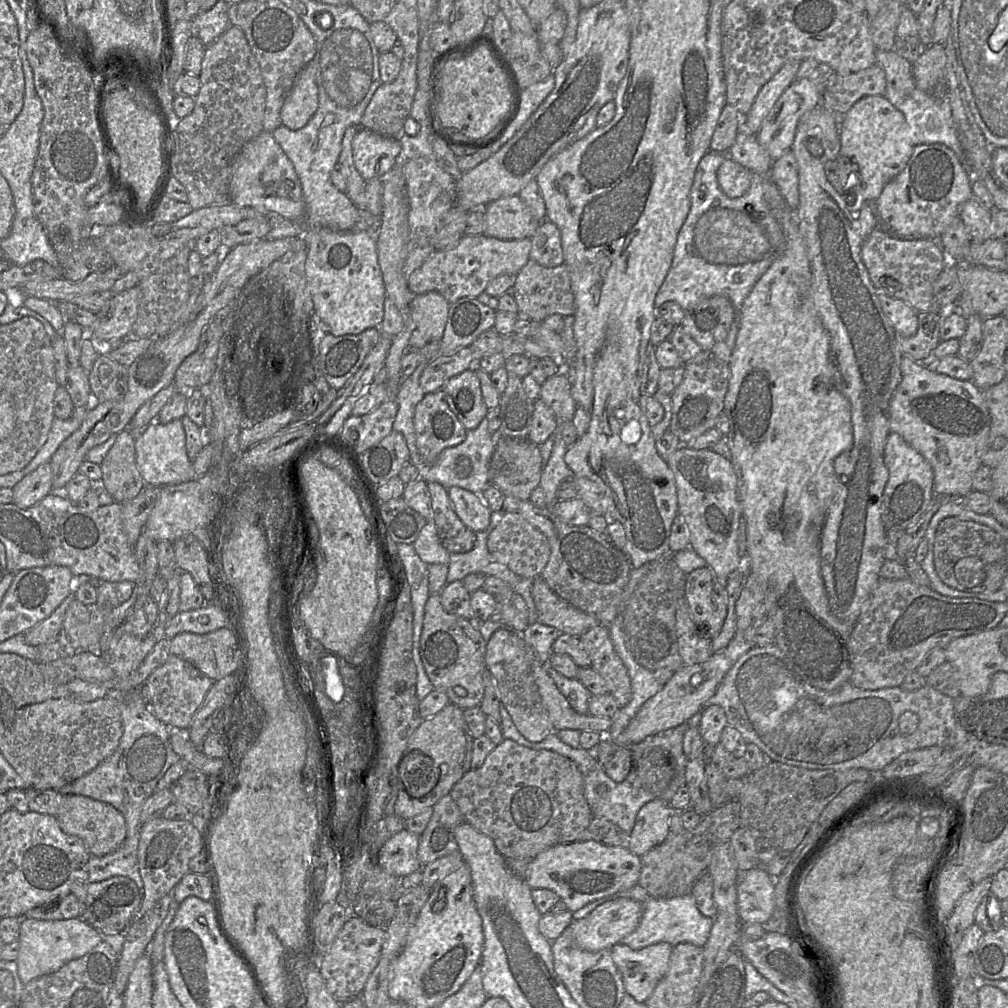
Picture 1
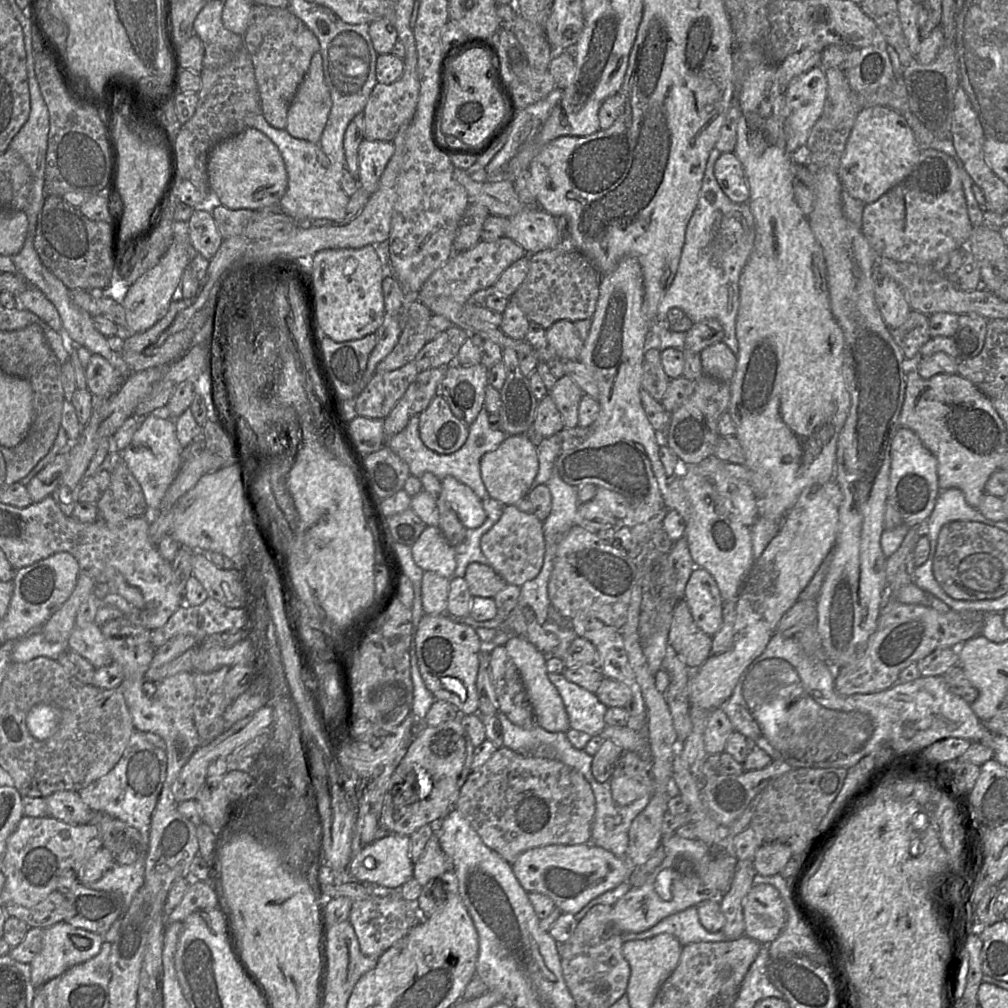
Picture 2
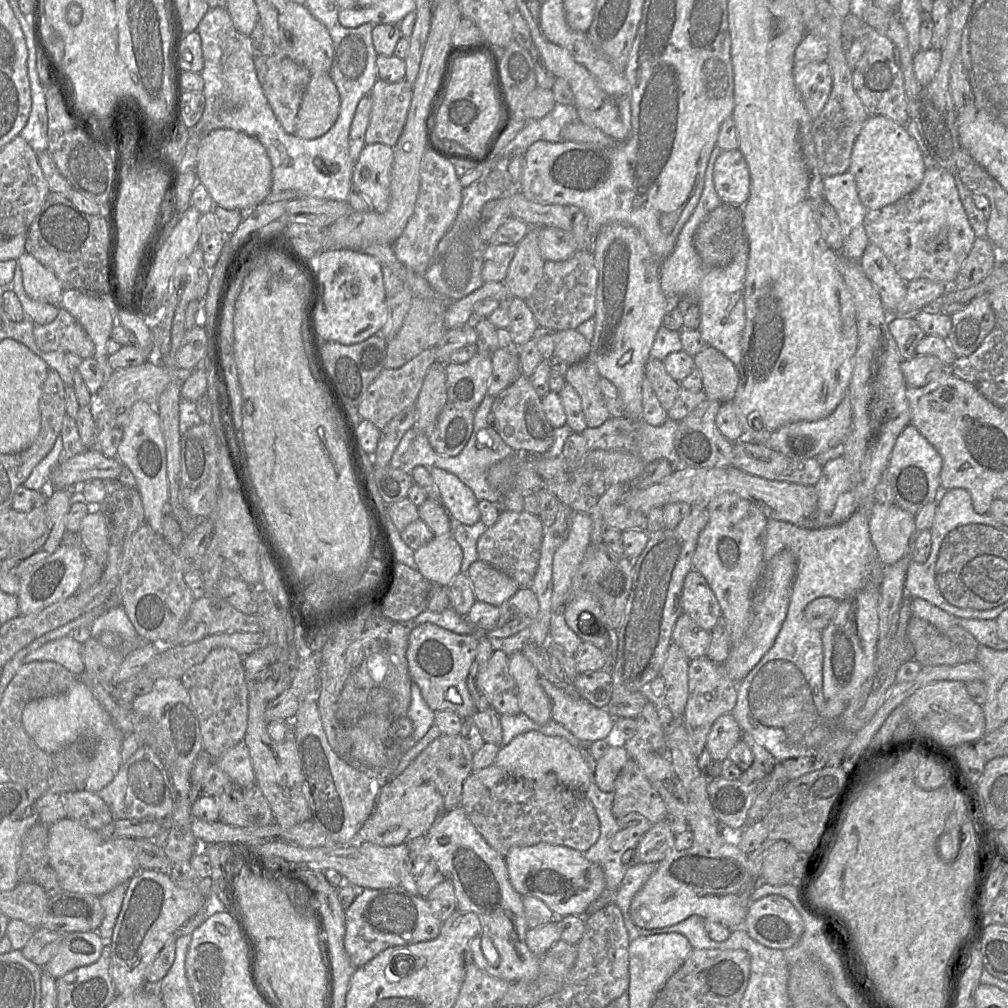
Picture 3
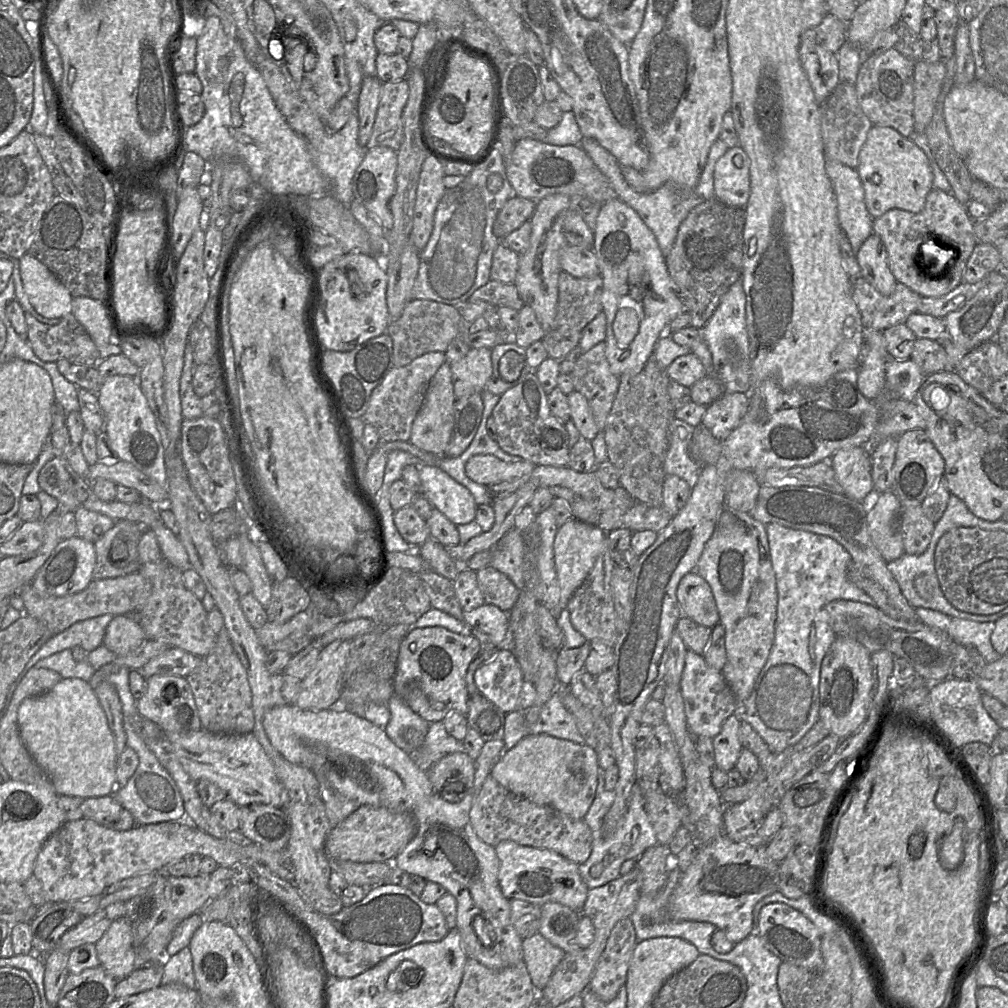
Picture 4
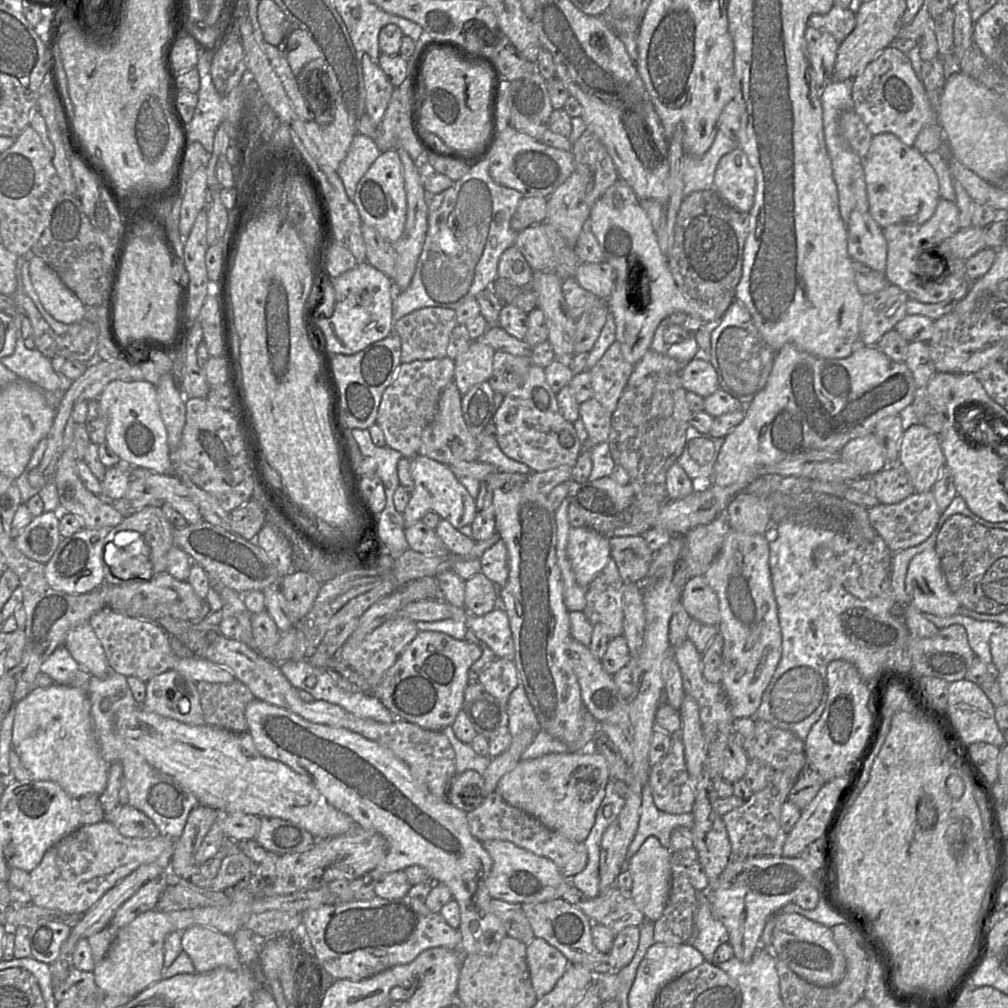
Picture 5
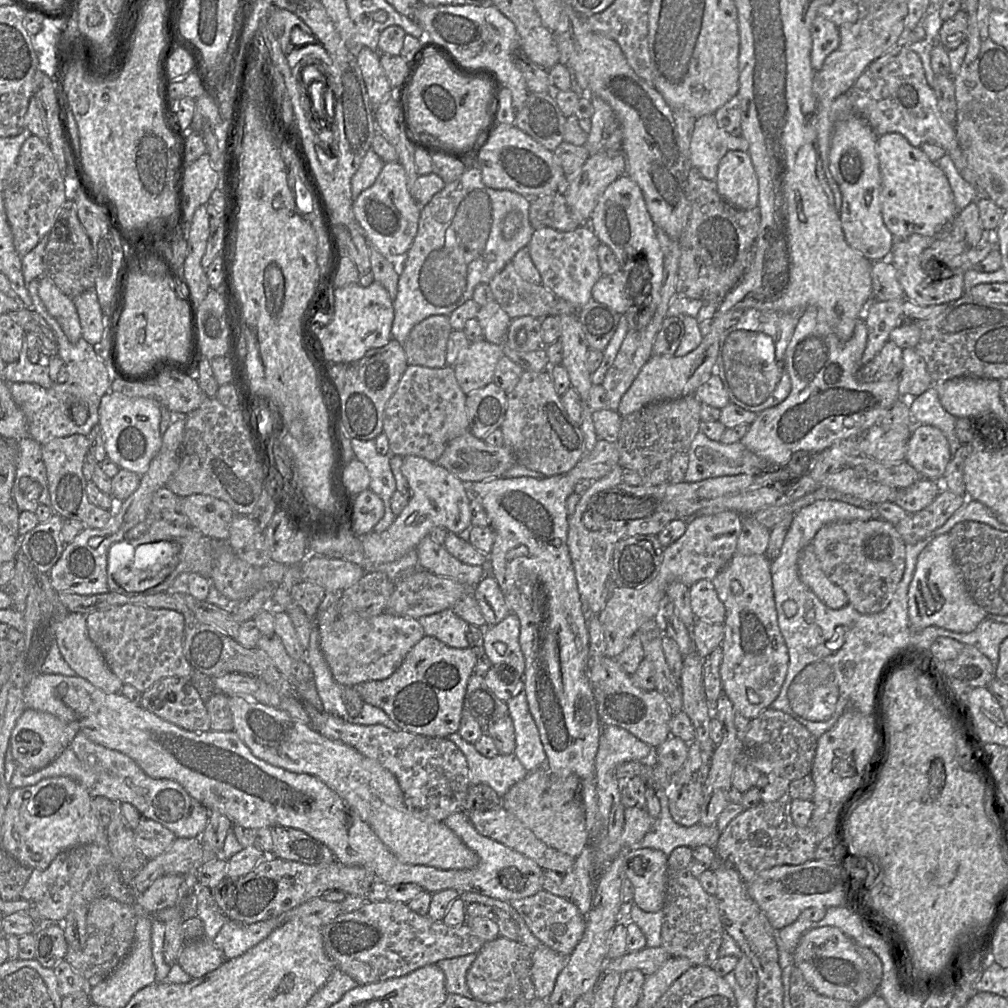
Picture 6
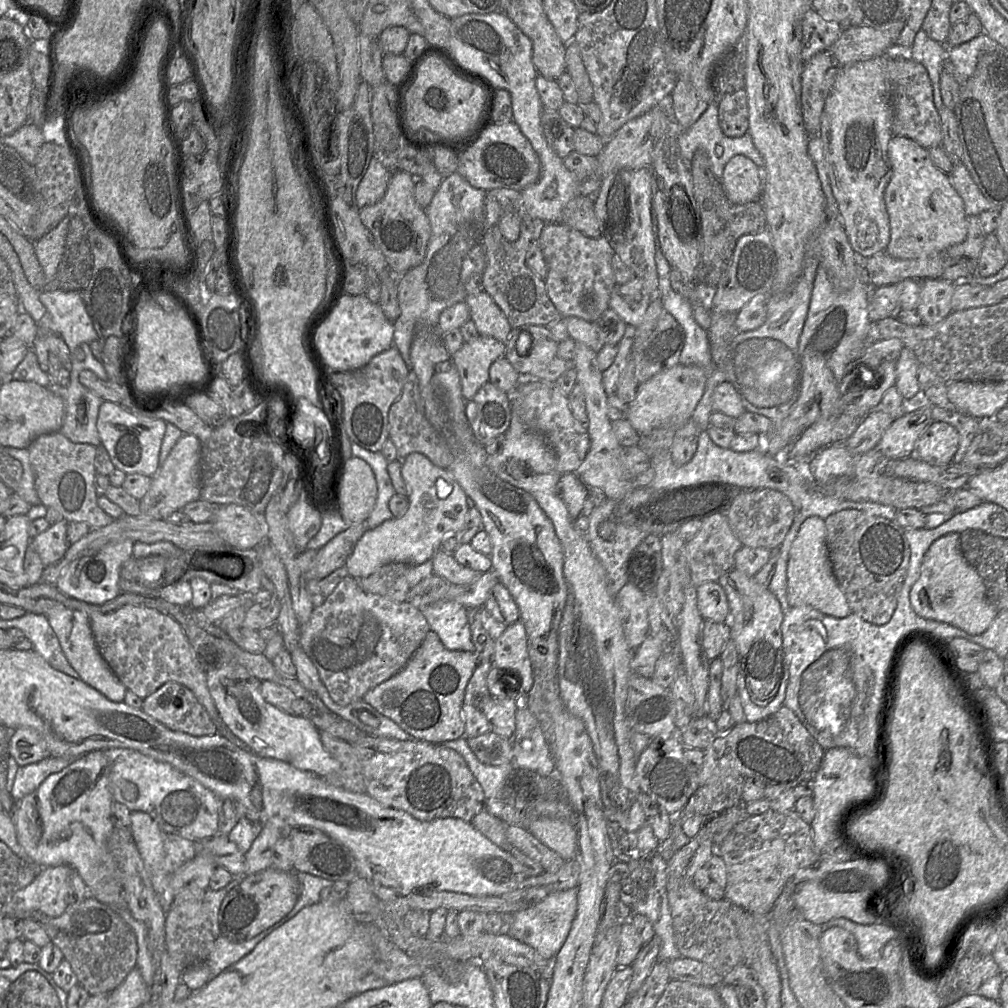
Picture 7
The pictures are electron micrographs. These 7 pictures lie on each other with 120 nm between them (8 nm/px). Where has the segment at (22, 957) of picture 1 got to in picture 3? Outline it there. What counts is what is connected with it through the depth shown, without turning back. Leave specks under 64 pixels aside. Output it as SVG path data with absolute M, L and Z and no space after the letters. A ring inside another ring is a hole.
M97 931L62 933L63 939L56 955L42 968L58 979L79 967L95 963L101 956L106 940Z

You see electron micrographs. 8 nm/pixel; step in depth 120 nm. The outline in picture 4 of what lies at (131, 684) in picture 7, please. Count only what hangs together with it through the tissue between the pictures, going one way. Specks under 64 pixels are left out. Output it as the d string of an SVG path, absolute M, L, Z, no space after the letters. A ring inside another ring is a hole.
M124 615L115 616L106 627L103 645L117 656L124 656L147 638L136 621Z

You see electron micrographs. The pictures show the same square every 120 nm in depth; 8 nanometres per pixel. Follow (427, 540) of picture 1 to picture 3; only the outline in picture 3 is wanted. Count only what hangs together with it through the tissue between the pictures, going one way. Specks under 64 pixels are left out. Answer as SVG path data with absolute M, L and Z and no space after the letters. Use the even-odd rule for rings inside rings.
M452 535L434 536L429 543L414 551L414 561L421 575L433 585L443 587L448 587L460 573L462 557L462 549Z

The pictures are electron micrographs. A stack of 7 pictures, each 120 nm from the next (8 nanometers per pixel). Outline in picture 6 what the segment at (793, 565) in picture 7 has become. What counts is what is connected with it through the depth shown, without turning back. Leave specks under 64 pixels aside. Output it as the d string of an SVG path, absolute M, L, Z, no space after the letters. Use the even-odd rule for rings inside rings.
M812 543L800 552L798 571L801 581L829 608L840 609L849 603L845 592L821 569Z

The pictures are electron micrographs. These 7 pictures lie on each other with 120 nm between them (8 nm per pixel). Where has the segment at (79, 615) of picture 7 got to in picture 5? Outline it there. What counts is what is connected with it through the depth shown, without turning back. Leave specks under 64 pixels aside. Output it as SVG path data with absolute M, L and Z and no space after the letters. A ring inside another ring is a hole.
M84 622L69 630L64 646L90 675L106 678L112 670L103 647L89 622Z

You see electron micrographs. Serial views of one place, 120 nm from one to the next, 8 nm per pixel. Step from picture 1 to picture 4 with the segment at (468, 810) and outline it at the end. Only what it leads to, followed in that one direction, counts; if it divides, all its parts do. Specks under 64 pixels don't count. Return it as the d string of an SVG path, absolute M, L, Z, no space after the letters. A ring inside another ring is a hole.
M489 775L480 789L473 794L470 821L477 836L492 847L497 846L501 841L510 840L522 846L552 850L578 865L587 861L592 851L592 832L584 819L573 819L552 806L538 805L509 791L492 775Z

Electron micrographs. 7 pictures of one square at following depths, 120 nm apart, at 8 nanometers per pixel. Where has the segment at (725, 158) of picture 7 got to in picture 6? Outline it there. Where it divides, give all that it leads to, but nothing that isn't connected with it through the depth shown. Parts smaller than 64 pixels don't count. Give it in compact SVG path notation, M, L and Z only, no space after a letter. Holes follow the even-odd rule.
M706 114L696 119L689 146L689 160L691 167L698 169L700 174L708 179L715 180L718 167L724 155L732 150L748 152L749 145L743 136L733 136L719 127L714 114Z

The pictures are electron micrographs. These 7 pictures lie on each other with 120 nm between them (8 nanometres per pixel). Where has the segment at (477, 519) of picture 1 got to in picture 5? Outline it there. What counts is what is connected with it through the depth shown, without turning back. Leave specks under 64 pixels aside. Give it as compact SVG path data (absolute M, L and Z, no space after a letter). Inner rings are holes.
M418 454L409 459L414 490L410 493L410 500L403 513L405 527L421 521L428 512L437 513L457 530L466 525L471 525L477 514L475 500L450 468L424 455Z

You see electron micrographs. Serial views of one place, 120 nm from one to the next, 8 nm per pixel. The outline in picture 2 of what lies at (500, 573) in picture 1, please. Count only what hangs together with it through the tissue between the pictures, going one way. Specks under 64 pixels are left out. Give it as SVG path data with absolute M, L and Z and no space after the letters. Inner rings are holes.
M487 519L480 527L466 530L465 540L454 547L456 569L453 577L464 577L466 568L470 563L488 565L488 560L480 547L480 540L495 524L492 520Z

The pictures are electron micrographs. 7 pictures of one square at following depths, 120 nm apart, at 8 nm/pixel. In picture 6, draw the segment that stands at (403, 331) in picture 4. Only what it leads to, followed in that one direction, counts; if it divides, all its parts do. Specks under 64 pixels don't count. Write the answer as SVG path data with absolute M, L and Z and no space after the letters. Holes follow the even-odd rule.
M432 315L416 324L403 346L408 365L445 367L447 341L452 330L447 315Z

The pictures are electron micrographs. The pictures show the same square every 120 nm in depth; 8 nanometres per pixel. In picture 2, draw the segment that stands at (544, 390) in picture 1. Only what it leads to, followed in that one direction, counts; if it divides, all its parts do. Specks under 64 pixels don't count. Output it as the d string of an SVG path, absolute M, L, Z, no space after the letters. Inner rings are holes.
M564 375L556 381L549 395L561 414L564 427L577 427L578 408L583 393L576 383L569 376Z

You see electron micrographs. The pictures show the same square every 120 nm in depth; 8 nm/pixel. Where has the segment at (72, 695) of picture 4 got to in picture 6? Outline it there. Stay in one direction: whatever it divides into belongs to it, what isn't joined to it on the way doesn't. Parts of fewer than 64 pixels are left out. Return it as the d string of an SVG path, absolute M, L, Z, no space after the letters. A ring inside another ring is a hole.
M26 708L18 718L10 737L12 756L17 763L27 769L40 770L55 759L73 742L73 737L80 730L79 723L66 724L53 714Z

